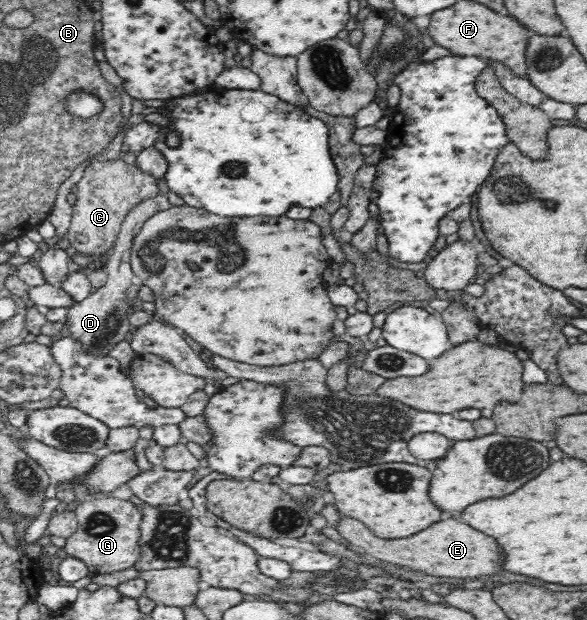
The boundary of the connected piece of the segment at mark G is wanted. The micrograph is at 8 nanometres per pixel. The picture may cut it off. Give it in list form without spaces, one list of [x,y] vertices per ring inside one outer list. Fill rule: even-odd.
[[[100,496],[85,500],[74,512],[78,519],[77,529],[66,539],[60,552],[81,560],[91,575],[105,575],[133,567],[133,563],[139,559],[139,525],[142,523],[142,510],[130,501]]]

